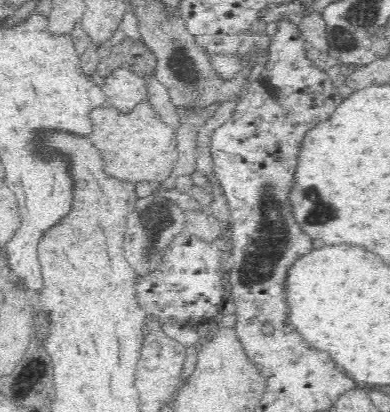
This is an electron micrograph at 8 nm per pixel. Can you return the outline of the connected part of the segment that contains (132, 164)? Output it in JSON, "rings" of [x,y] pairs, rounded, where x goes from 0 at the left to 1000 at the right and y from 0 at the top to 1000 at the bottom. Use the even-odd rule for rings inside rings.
{"rings":[[[318,160],[300,165],[300,214],[295,184],[285,199],[285,223],[300,233],[300,248],[354,248],[351,252],[290,252],[290,262],[233,262],[223,286],[233,291],[233,350],[254,369],[254,381],[269,388],[264,417],[300,434],[349,444],[362,432],[408,437],[423,432],[454,371],[449,335],[438,308],[421,301],[410,284],[377,248],[372,199],[351,175]],[[351,340],[351,345],[346,345]],[[341,432],[341,437],[336,437]]]}

